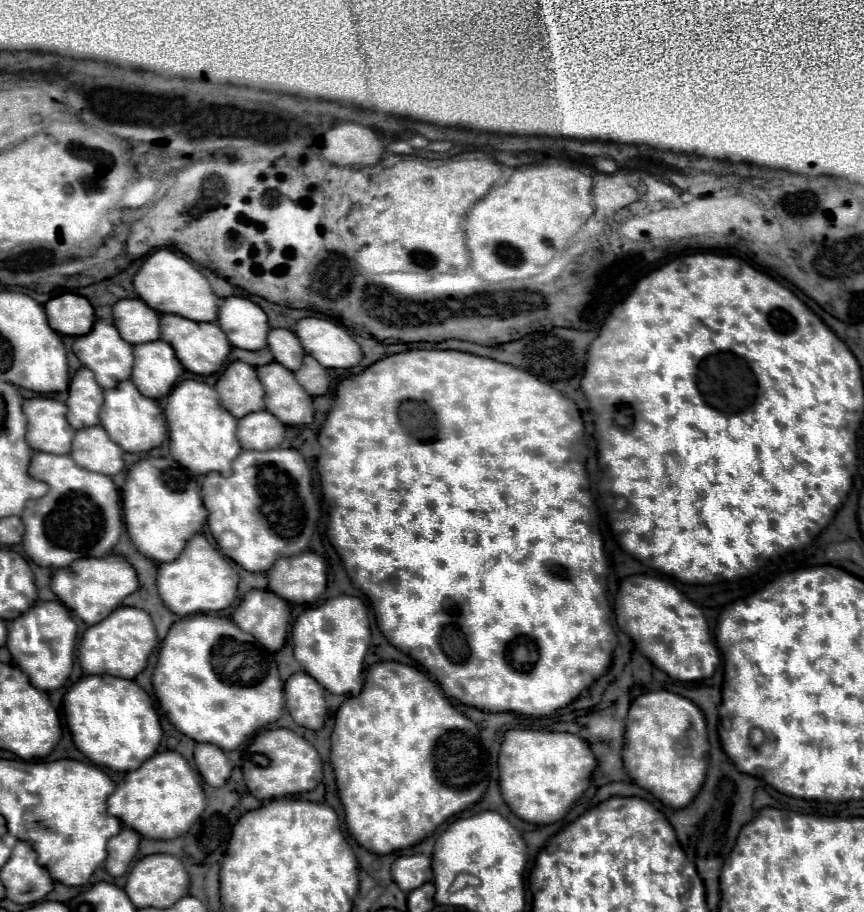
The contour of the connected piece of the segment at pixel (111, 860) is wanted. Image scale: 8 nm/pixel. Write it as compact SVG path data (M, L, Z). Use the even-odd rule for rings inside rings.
M122 828L120 834L108 840L108 858L104 868L110 876L122 876L128 870L130 862L138 852L138 842L140 842L140 834L132 828Z

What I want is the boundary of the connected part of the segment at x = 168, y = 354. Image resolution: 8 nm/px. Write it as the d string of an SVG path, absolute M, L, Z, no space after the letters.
M156 340L152 344L134 346L132 382L140 394L158 400L174 388L180 374L182 364L176 360L168 342Z

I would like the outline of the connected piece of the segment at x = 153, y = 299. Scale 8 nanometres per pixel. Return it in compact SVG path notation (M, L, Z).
M162 248L152 252L134 276L134 288L138 296L160 314L178 314L196 322L216 322L218 318L220 300L212 292L208 280L196 270L190 260L172 250Z

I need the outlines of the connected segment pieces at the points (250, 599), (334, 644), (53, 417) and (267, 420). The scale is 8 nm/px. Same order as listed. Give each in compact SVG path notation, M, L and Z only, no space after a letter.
M250 590L232 614L232 620L240 630L256 636L264 648L278 652L290 628L290 604L270 590Z
M338 596L320 606L306 608L292 626L294 656L302 668L328 692L352 694L361 692L364 684L364 658L370 644L369 616L366 604L356 596Z
M32 398L22 408L28 420L26 442L32 450L70 454L76 430L66 422L66 404L52 398Z
M266 410L238 420L238 440L244 450L278 448L284 440L284 432L284 424L280 424L280 420Z

